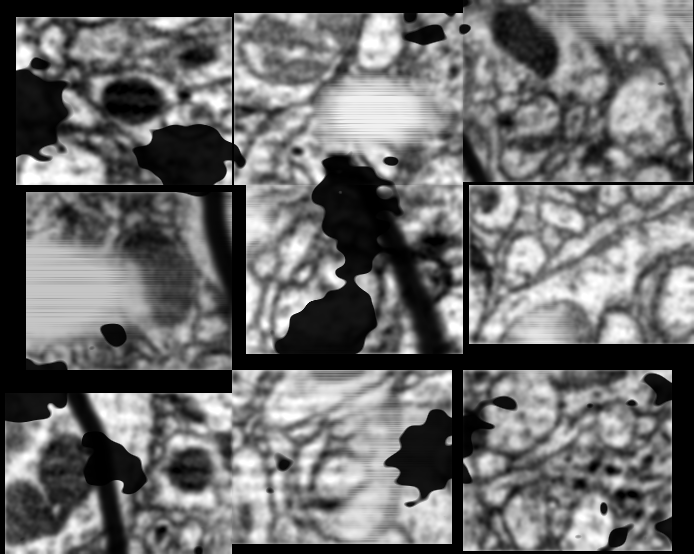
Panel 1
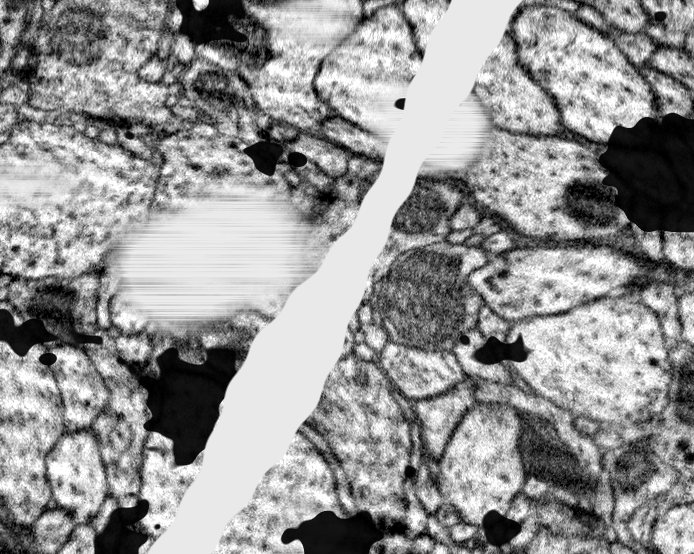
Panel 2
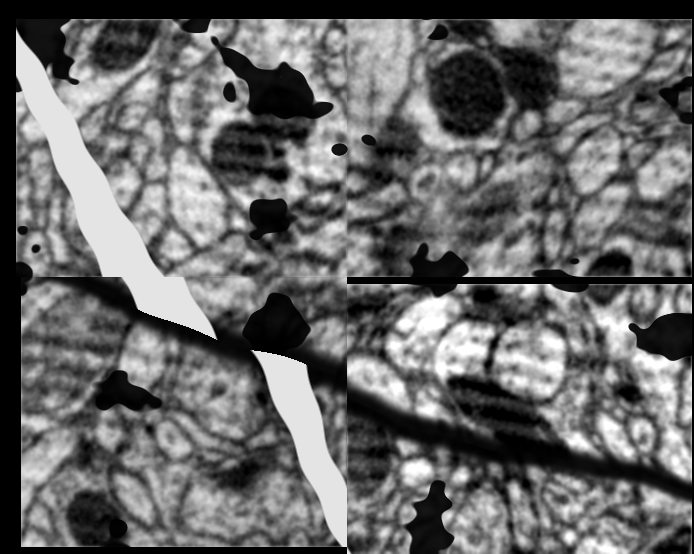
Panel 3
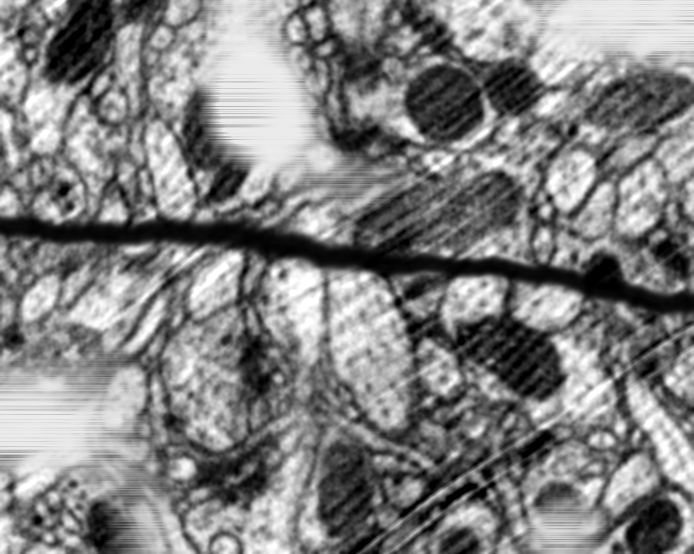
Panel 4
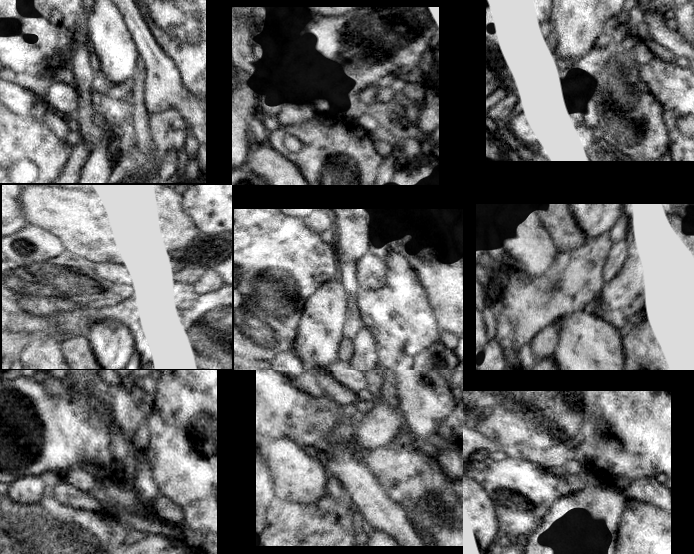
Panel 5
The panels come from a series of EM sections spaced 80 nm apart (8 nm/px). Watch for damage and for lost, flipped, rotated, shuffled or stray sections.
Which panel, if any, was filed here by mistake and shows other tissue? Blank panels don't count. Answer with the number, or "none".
2

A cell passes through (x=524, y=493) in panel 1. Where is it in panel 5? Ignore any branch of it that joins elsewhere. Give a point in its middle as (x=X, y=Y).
(x=112, y=340)

